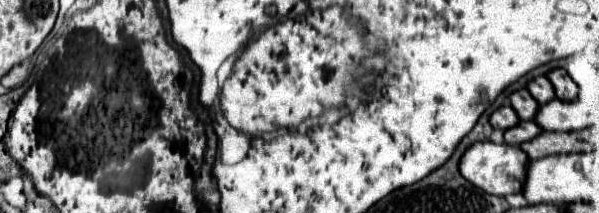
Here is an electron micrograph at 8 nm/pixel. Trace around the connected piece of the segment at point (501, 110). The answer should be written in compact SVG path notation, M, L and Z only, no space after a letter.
M502 105L502 107L498 107L498 109L490 115L490 125L492 125L494 129L502 129L502 131L514 127L518 121L520 121L520 119L518 119L518 115L514 113L514 109L512 109L510 105Z

